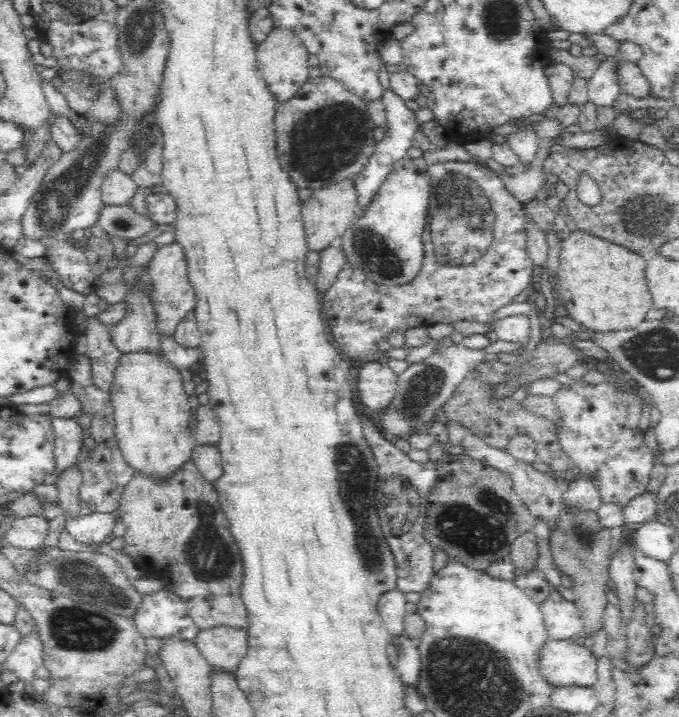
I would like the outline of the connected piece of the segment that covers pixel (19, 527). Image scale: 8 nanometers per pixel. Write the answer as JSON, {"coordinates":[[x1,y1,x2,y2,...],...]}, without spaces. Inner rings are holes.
{"coordinates":[[42,516,16,517,4,530,4,542,21,549,34,551,46,540,49,518]]}

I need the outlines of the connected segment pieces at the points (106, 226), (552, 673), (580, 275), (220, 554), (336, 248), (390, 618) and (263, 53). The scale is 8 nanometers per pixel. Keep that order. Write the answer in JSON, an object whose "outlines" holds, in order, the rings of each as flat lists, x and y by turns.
{"outlines":[[[104,205,97,223,106,233,128,241,140,238,156,228,156,223,148,214,136,212,132,206,108,207]],[[548,638,538,652,535,666,540,678,555,687,570,684,593,687,597,680,597,661,591,649,584,645]],[[576,229,561,241,559,267,557,269,558,289,563,299,563,312,585,328,596,332,625,331,636,328,644,322,648,310,653,308,653,298,645,277,647,261,644,256,632,252,619,244,599,239,586,231]],[[193,460,186,463,173,479,166,479,165,483,156,483,154,479,148,479,136,471,124,487,120,504,116,512,125,526,123,548,120,551,133,561,152,566,166,583,166,589,186,603,188,616,199,630,226,625,232,628,249,626,247,608,240,593,245,567,240,547,232,536,228,517,220,506,216,489,212,483,204,480]],[[338,242,318,250,318,256,318,274,314,285,321,295,326,288,330,288,340,270,349,264]],[[397,588,382,592,379,596,377,609,391,636,405,634,403,622,407,613,406,603,404,593]],[[288,28,273,29,257,46,257,63,262,78,269,84,270,92,274,93,278,102,288,100,313,73,308,65,308,54,303,40]]]}

